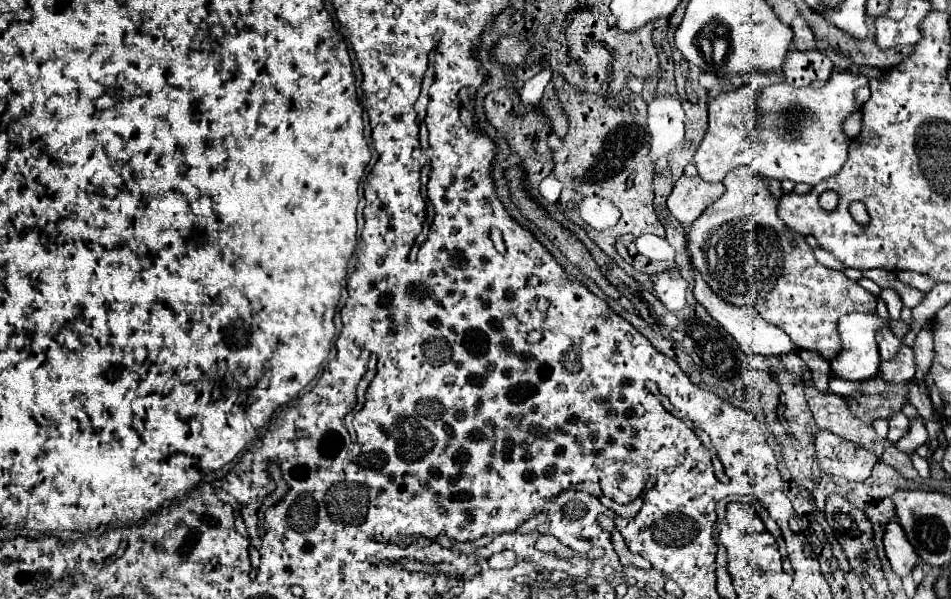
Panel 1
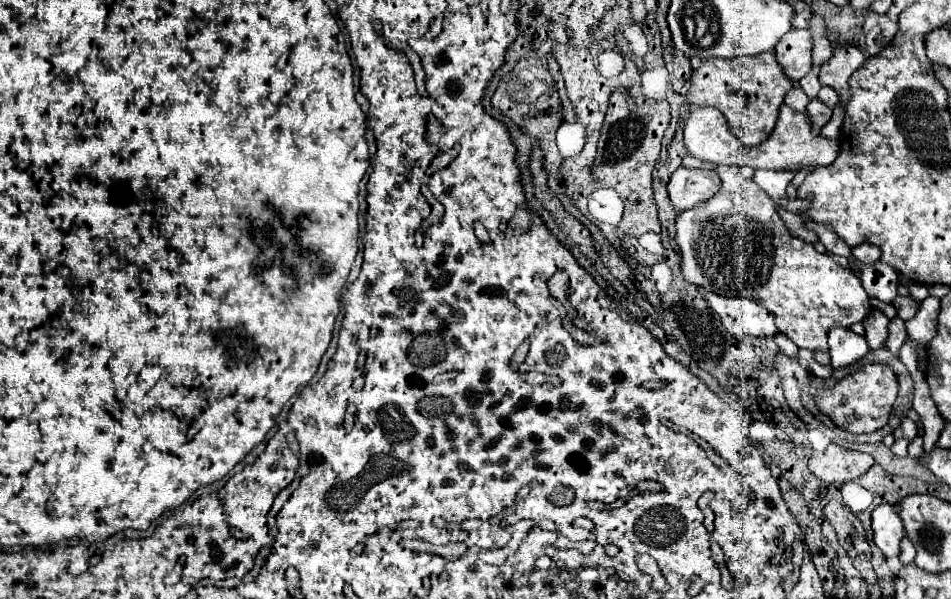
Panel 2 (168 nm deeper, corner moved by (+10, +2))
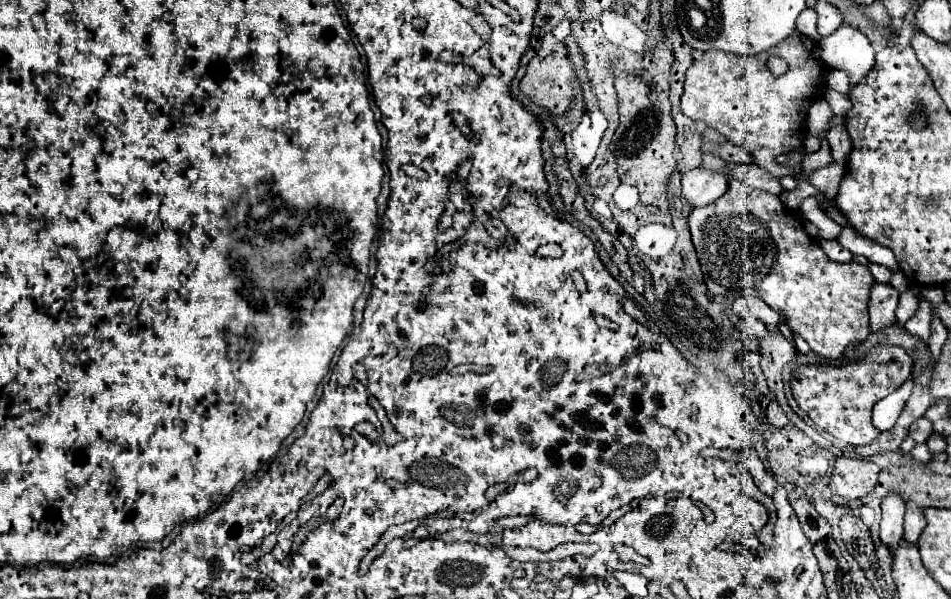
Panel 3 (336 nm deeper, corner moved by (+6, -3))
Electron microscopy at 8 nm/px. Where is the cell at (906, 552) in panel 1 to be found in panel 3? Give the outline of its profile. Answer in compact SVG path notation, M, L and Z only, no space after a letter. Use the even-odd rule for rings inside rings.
M886 494L882 498L882 522L880 522L880 538L886 546L896 546L904 536L904 500L898 494Z

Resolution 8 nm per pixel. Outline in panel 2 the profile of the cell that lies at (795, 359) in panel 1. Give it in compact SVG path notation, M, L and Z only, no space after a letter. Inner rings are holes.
M778 333L778 337L776 337L776 345L778 345L778 349L780 349L780 353L786 353L788 357L798 357L798 347L786 337L786 335L782 335L782 333Z

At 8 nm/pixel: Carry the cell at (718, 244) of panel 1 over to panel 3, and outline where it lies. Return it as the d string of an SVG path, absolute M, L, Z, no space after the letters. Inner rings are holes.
M730 178L728 192L708 206L694 208L688 224L706 286L712 294L722 296L750 294L762 298L766 304L770 304L774 310L788 318L788 326L792 328L792 332L804 336L812 352L830 360L840 358L848 346L866 340L870 332L868 296L870 286L874 282L868 264L860 264L856 260L850 262L830 260L820 248L820 244L806 234L798 214L788 210L776 194L756 190L742 180Z

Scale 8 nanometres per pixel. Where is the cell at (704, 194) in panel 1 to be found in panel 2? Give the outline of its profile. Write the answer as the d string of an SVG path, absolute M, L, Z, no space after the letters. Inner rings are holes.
M678 167L668 181L668 195L676 213L682 213L710 199L718 189L720 189L720 181L716 171L708 171L708 169Z

